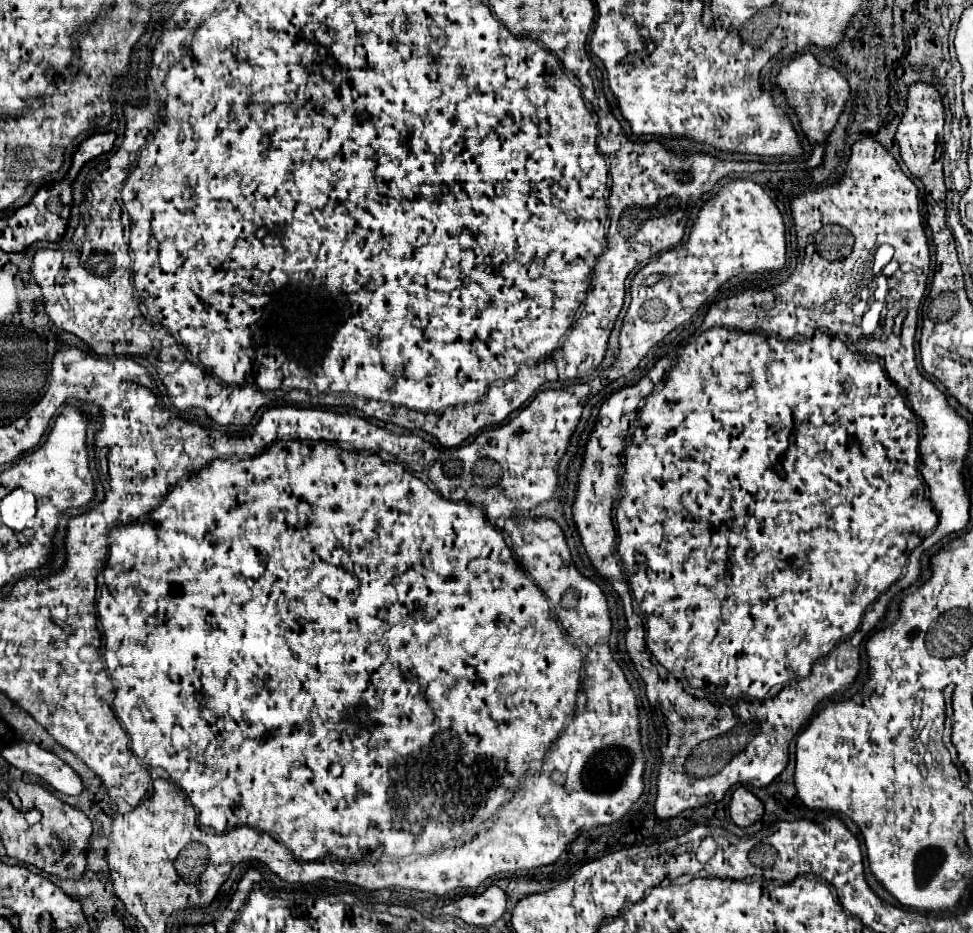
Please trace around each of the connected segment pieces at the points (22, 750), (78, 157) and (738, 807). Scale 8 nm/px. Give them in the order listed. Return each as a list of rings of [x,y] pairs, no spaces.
[[[18,742],[2,748],[4,758],[22,772],[40,776],[48,786],[66,796],[78,796],[82,792],[80,776],[62,762],[56,754],[42,750],[38,744]]]
[[[104,132],[104,134],[92,134],[84,142],[80,142],[80,146],[76,148],[76,152],[72,156],[72,166],[70,168],[76,168],[76,172],[78,172],[88,160],[112,150],[114,138],[116,138],[114,132]]]
[[[738,788],[732,794],[732,802],[730,802],[730,816],[734,820],[736,826],[744,828],[754,824],[756,820],[760,820],[764,814],[764,804],[746,788]]]

